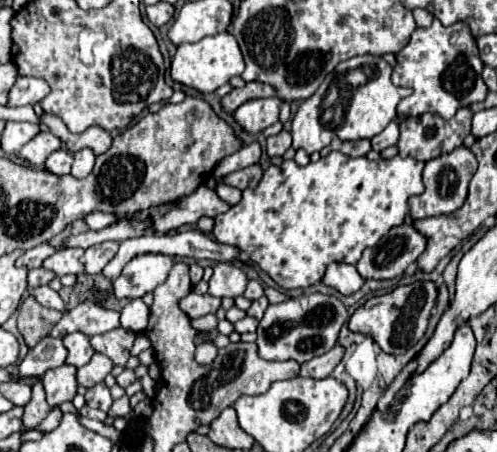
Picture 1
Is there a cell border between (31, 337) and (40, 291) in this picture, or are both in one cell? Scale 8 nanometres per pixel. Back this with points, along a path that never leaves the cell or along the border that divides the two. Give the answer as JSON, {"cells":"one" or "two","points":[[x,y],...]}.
{"cells":"two","points":[[26,295],[28,297],[33,297],[39,304],[41,304],[41,306],[46,306],[47,308],[60,310],[64,313]]}

